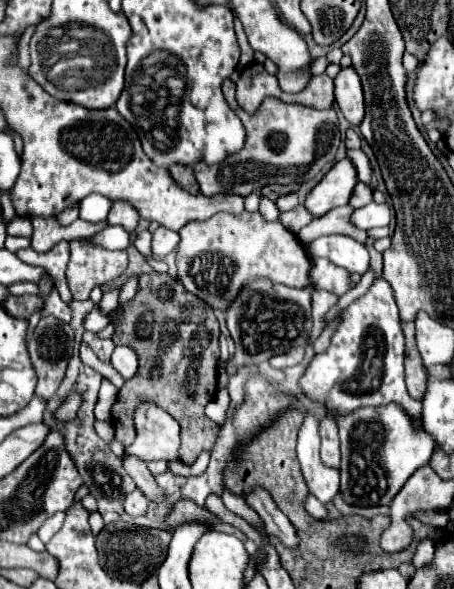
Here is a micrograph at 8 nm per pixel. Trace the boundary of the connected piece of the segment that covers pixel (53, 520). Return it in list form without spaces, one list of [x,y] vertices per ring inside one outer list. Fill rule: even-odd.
[[[57,512],[57,514],[49,516],[49,518],[43,522],[43,526],[41,526],[39,532],[37,532],[43,544],[47,544],[47,542],[51,540],[51,536],[63,526],[63,520],[65,520],[65,512]]]

